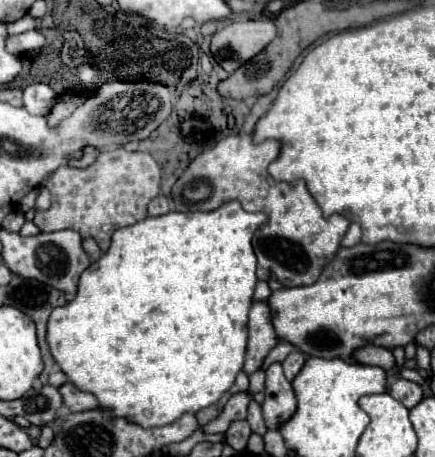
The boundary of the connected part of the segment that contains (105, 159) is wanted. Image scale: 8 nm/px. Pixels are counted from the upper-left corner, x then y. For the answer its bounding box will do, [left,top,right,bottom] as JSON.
[33,151,161,251]

